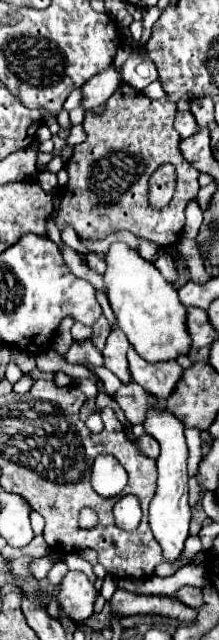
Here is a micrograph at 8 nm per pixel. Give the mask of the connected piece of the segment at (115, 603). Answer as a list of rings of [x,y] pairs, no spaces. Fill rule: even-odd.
[[[117,589],[109,601],[113,617],[127,615],[165,615],[171,619],[179,619],[183,623],[191,623],[197,617],[197,611],[183,605],[175,597],[163,595],[137,595],[125,589]]]

